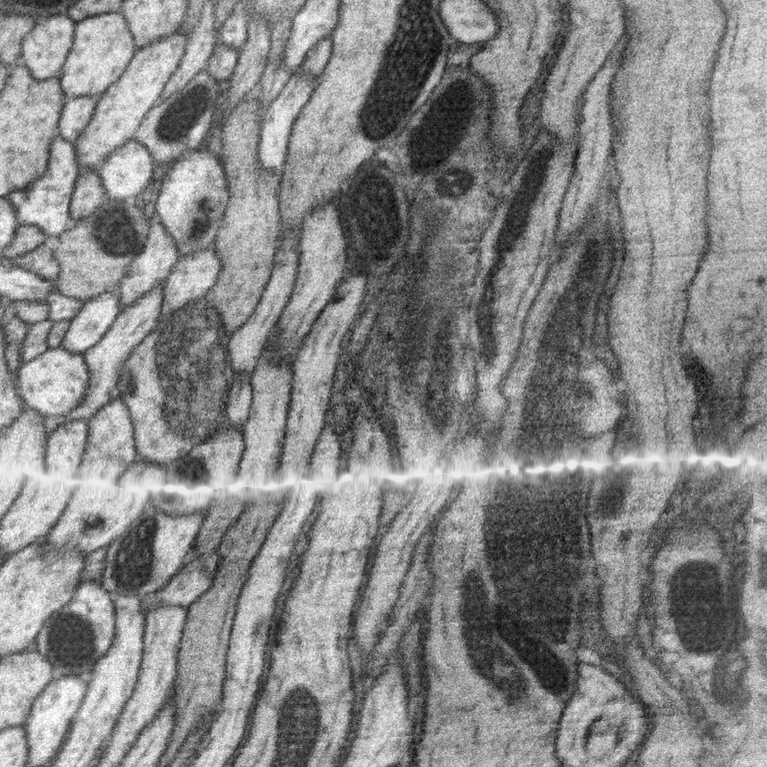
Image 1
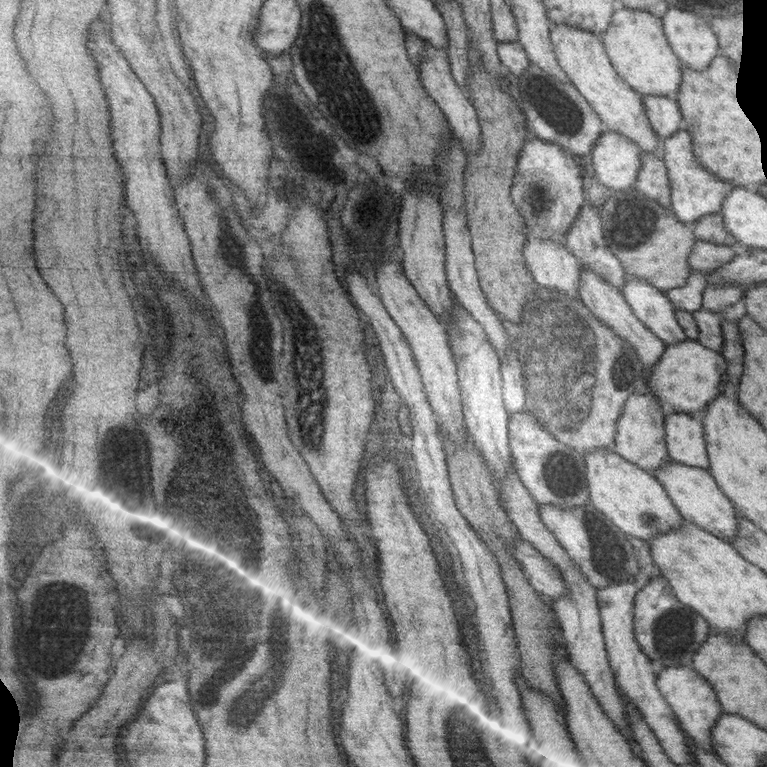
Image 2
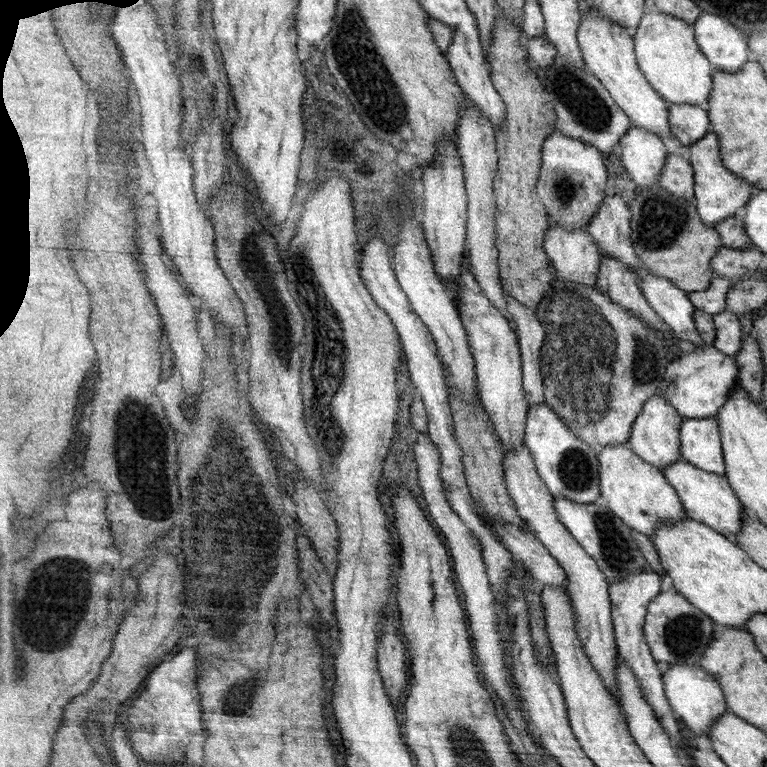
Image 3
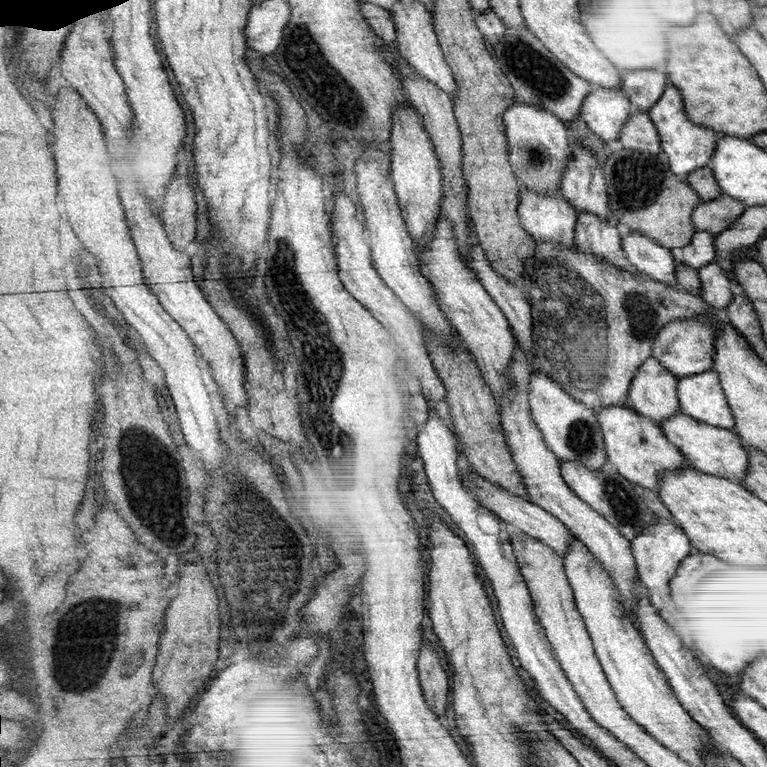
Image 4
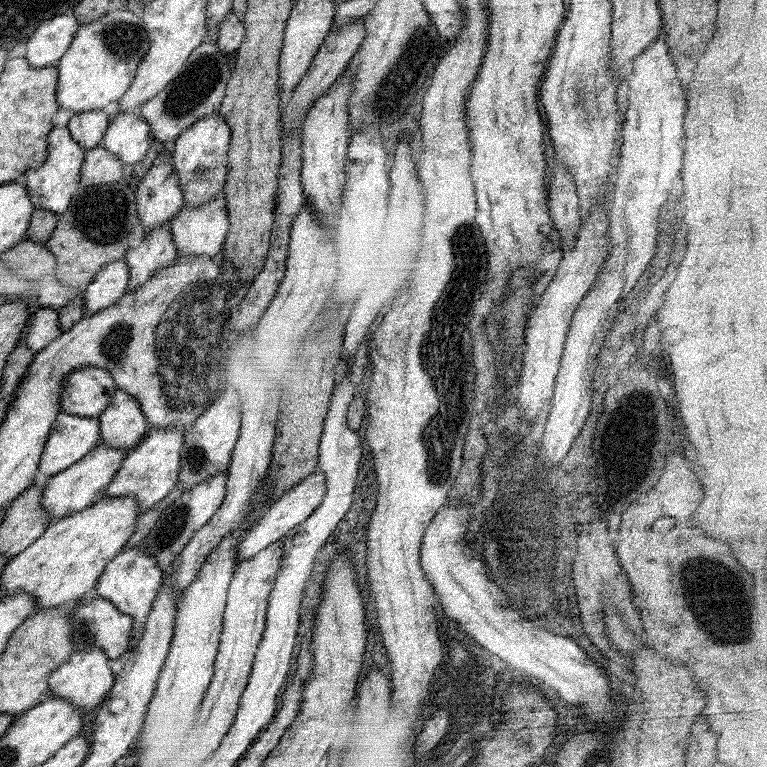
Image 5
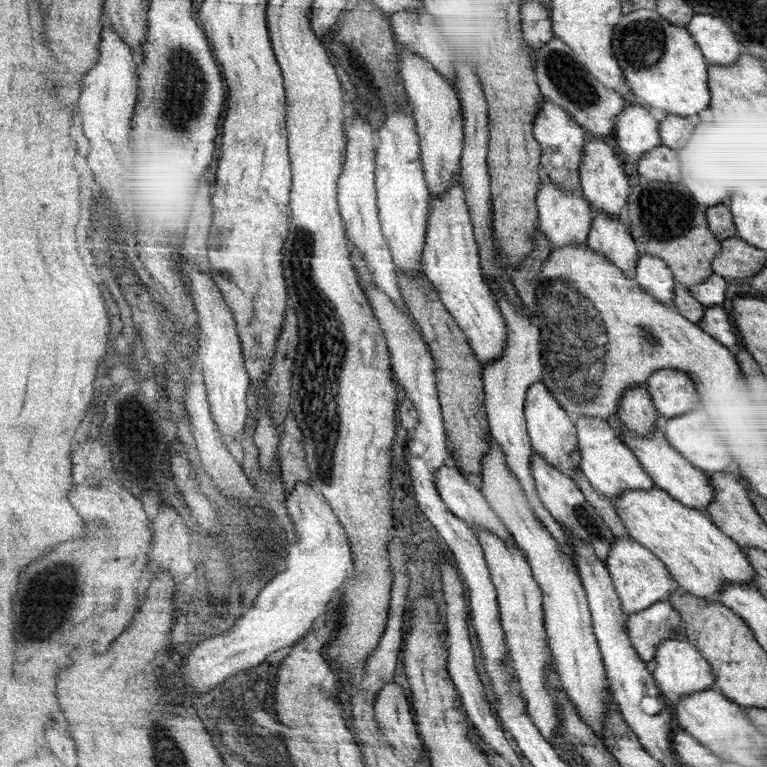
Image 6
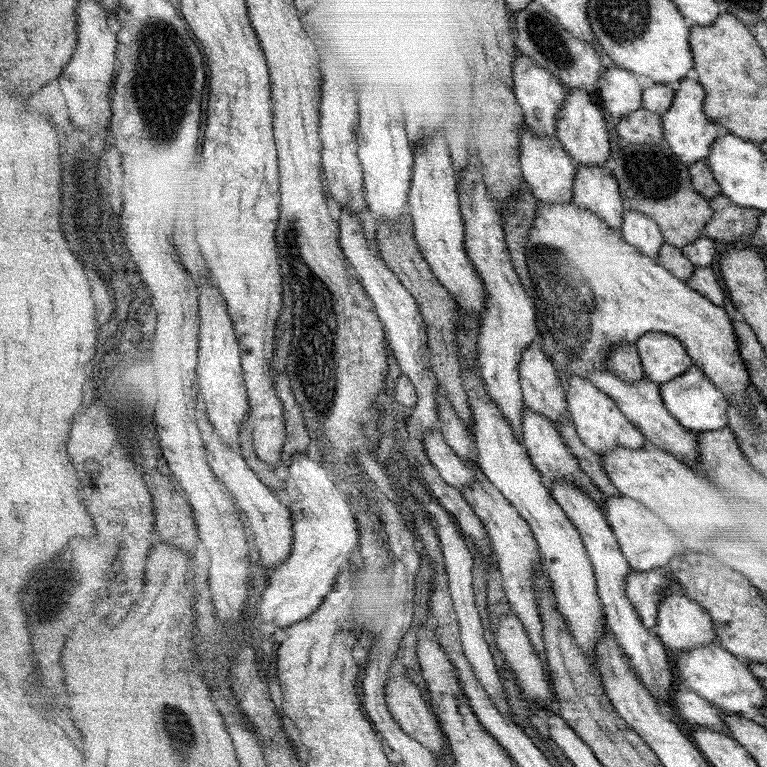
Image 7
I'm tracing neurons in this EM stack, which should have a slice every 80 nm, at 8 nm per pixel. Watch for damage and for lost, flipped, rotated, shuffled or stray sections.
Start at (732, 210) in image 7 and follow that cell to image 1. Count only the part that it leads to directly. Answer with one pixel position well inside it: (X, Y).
(39, 260)

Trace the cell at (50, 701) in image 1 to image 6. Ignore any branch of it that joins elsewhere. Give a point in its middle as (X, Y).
(680, 669)

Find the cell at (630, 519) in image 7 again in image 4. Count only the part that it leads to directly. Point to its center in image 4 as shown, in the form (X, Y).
(660, 552)

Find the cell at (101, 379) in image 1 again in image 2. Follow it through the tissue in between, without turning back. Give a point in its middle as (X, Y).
(609, 304)

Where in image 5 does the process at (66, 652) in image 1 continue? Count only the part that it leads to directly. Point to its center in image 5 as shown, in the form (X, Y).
(95, 622)

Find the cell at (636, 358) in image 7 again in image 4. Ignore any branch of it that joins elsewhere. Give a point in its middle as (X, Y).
(655, 394)

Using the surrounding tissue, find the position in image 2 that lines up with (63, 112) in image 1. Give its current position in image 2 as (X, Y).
(679, 106)

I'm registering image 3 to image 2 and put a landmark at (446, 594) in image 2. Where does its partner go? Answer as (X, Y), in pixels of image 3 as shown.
(460, 591)

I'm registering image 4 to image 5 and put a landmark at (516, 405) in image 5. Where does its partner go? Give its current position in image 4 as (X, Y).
(254, 423)

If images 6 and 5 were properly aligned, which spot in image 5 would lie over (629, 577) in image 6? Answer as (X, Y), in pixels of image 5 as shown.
(137, 577)

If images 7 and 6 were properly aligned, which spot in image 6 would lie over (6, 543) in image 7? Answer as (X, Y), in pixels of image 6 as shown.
(3, 551)

